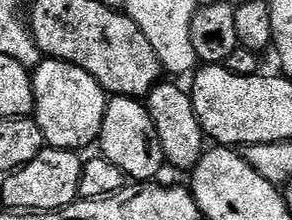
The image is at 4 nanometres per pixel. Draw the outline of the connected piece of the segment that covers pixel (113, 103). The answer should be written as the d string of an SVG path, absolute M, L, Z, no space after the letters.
M111 97L106 103L106 111L104 112L104 124L102 125L102 136L100 139L101 157L112 160L112 164L116 164L116 168L120 168L120 172L124 172L127 179L134 182L149 182L157 179L158 173L164 170L164 159L162 149L160 148L160 136L156 136L156 128L152 124L150 114L146 110L145 105L137 98L119 98Z

